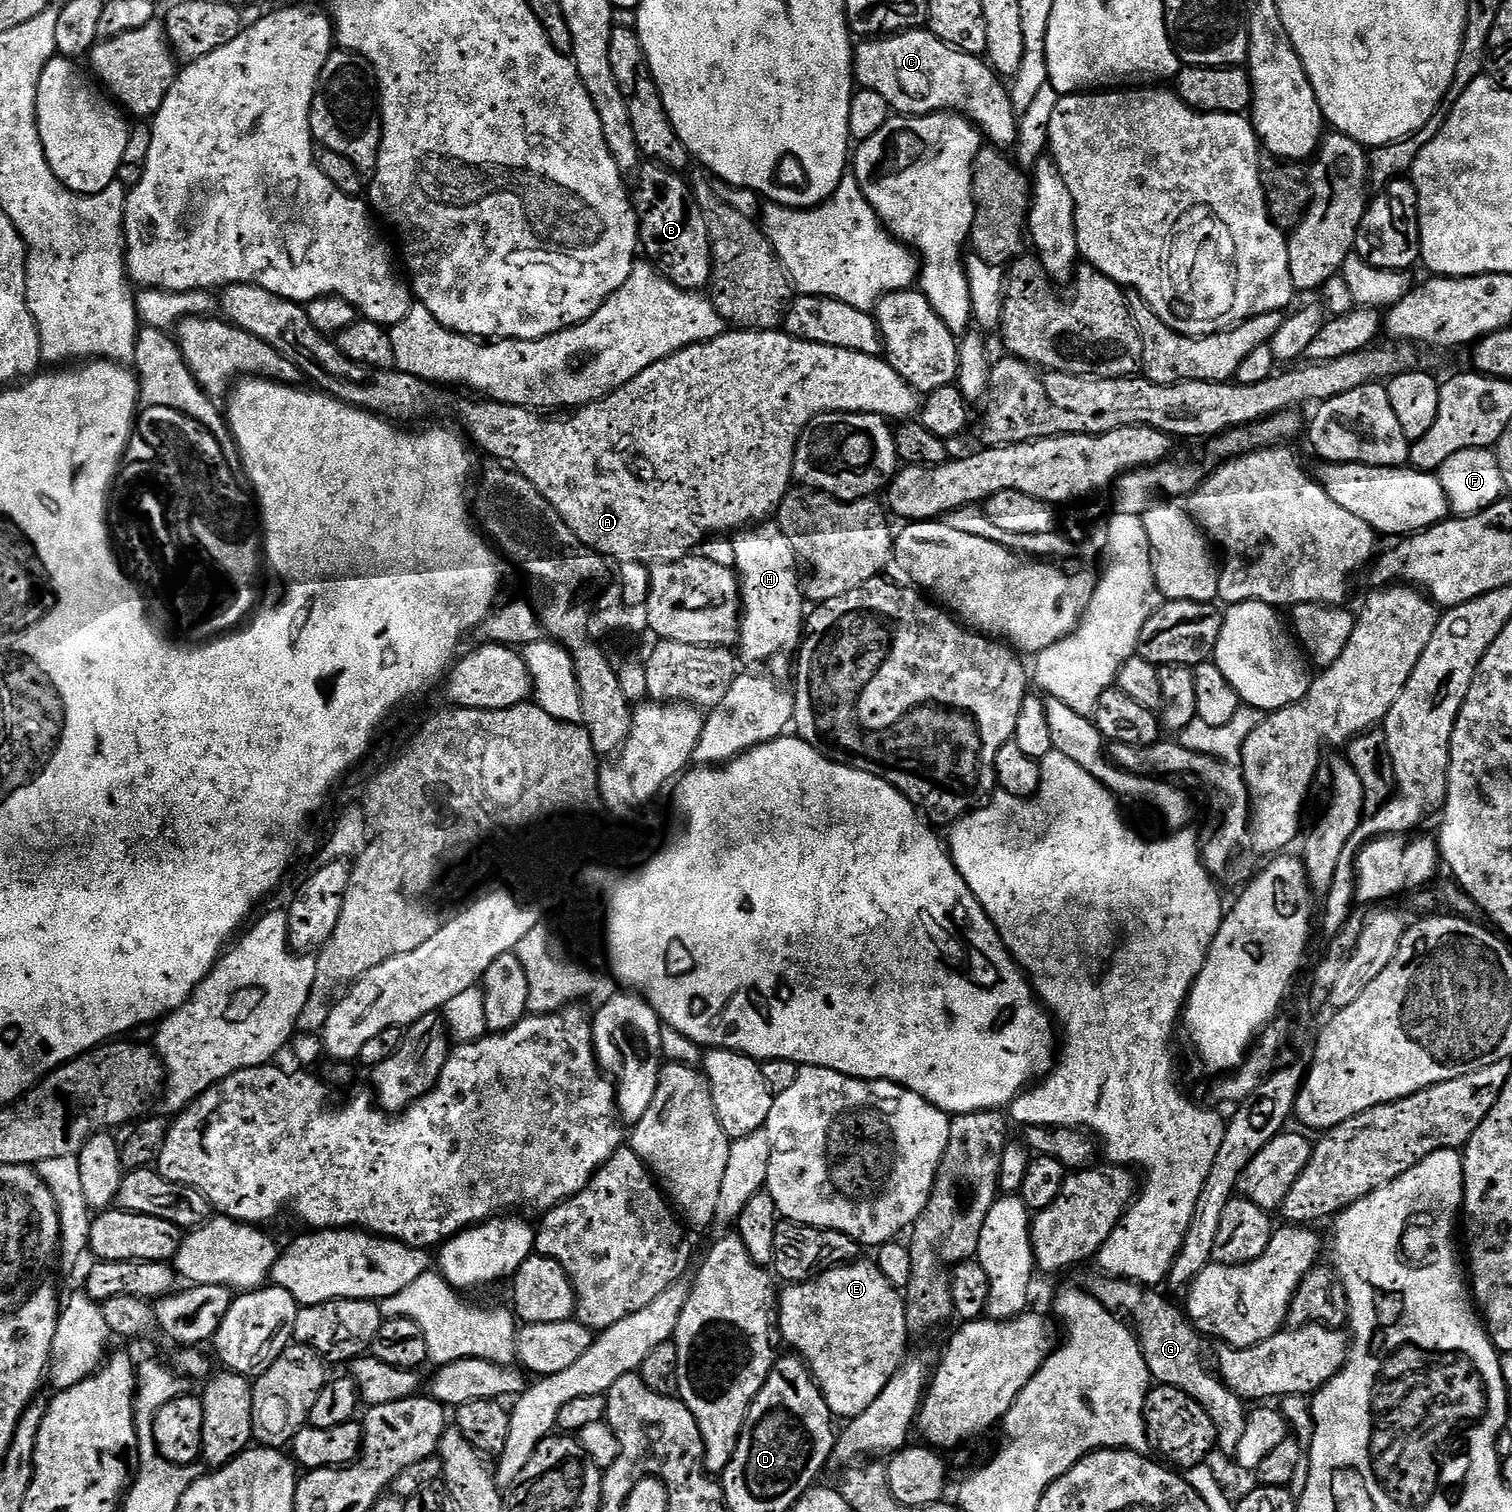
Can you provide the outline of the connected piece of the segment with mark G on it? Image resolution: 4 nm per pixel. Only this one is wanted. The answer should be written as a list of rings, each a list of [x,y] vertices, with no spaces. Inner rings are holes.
[[[1100,1274],[1100,1277],[1090,1285],[1090,1291],[1098,1302],[1102,1302],[1106,1311],[1119,1314],[1130,1321],[1144,1352],[1149,1377],[1156,1384],[1174,1386],[1182,1390],[1182,1394],[1189,1394],[1194,1398],[1206,1414],[1209,1414],[1216,1428],[1216,1448],[1224,1451],[1228,1458],[1235,1457],[1238,1442],[1246,1431],[1247,1405],[1243,1397],[1226,1387],[1217,1375],[1210,1370],[1210,1373],[1208,1372],[1202,1358],[1203,1337],[1193,1327],[1187,1315],[1181,1309],[1179,1312],[1167,1300],[1167,1295],[1159,1296],[1156,1293],[1159,1291],[1138,1284],[1134,1280],[1122,1280]]]

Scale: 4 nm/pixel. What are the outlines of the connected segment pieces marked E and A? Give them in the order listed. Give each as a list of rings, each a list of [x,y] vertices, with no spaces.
[[[857,1258],[850,1264],[841,1264],[838,1268],[826,1268],[811,1280],[800,1284],[788,1284],[785,1292],[778,1296],[778,1336],[789,1344],[812,1371],[812,1377],[820,1387],[821,1394],[826,1398],[826,1406],[832,1411],[833,1417],[851,1418],[862,1414],[890,1378],[900,1369],[909,1351],[910,1333],[906,1322],[906,1300],[903,1295],[886,1282],[886,1274],[878,1270],[871,1260]]]
[[[728,330],[724,335],[708,340],[704,344],[691,344],[680,352],[662,358],[662,362],[654,362],[654,366],[646,366],[642,374],[630,378],[626,386],[614,390],[602,400],[583,405],[573,420],[563,424],[560,420],[544,420],[536,415],[531,408],[517,408],[511,404],[499,404],[487,398],[464,400],[456,408],[456,416],[460,419],[459,427],[468,428],[467,435],[471,443],[476,444],[484,452],[497,456],[497,461],[507,462],[515,471],[521,472],[532,485],[546,498],[546,502],[570,526],[581,544],[594,549],[601,556],[616,562],[640,563],[647,566],[668,564],[672,560],[681,560],[689,555],[697,546],[704,543],[713,534],[732,534],[737,530],[747,529],[767,521],[768,516],[779,509],[784,495],[790,491],[792,479],[792,463],[794,450],[800,437],[800,431],[814,418],[827,412],[872,412],[875,416],[883,416],[892,422],[900,422],[912,418],[918,412],[918,393],[890,366],[887,359],[870,354],[858,354],[854,350],[842,350],[838,346],[822,346],[814,342],[806,342],[788,335],[783,330],[771,332],[754,332],[751,330]]]

